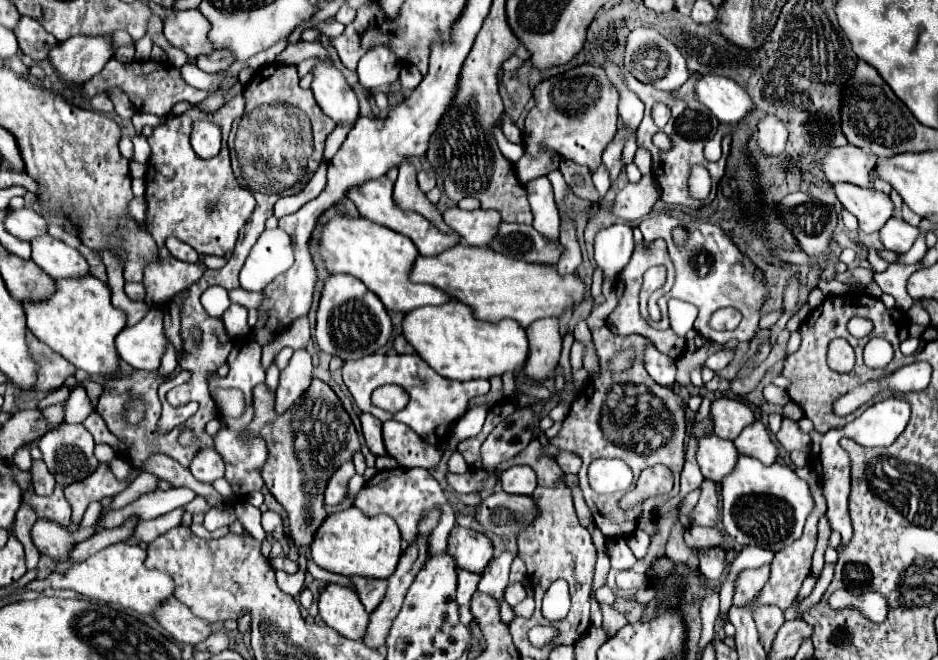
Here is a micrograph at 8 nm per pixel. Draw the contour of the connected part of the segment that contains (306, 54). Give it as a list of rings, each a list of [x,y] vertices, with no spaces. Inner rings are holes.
[[[295,40],[295,42],[291,42],[291,44],[277,56],[277,62],[279,62],[279,64],[299,64],[301,60],[307,60],[307,58],[313,57],[325,58],[325,60],[331,61],[327,50],[325,50],[319,42]]]

